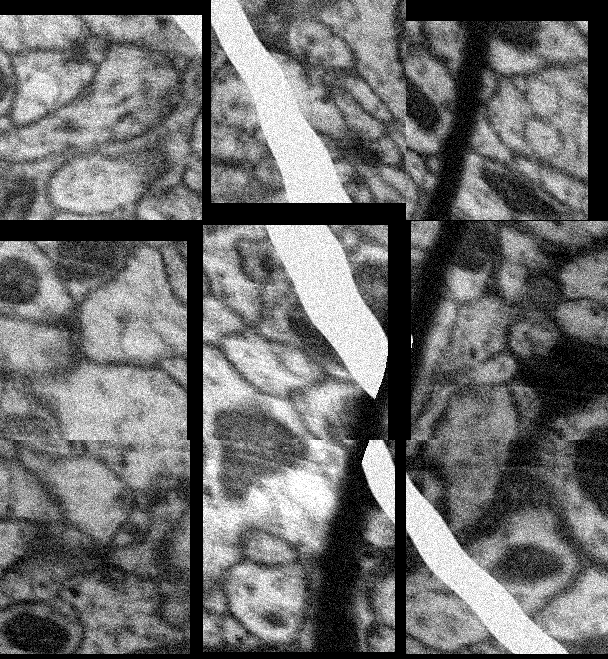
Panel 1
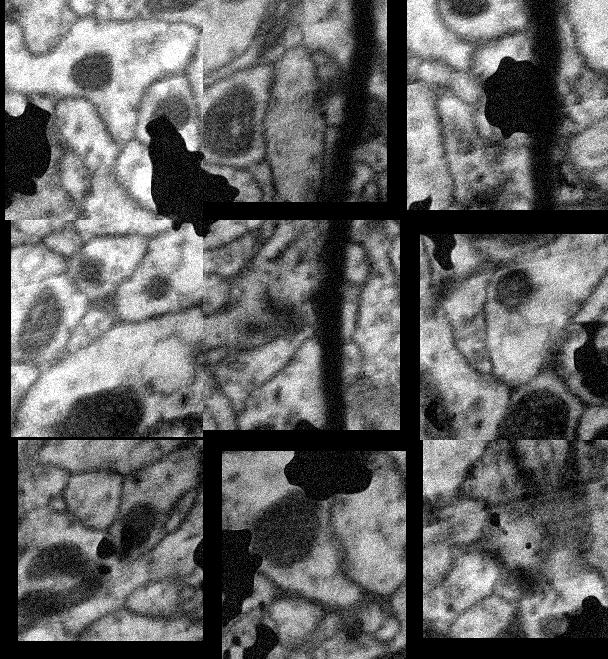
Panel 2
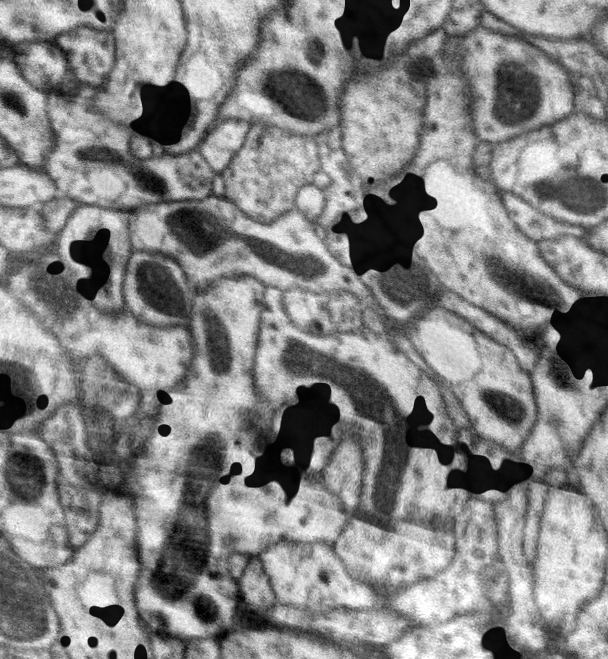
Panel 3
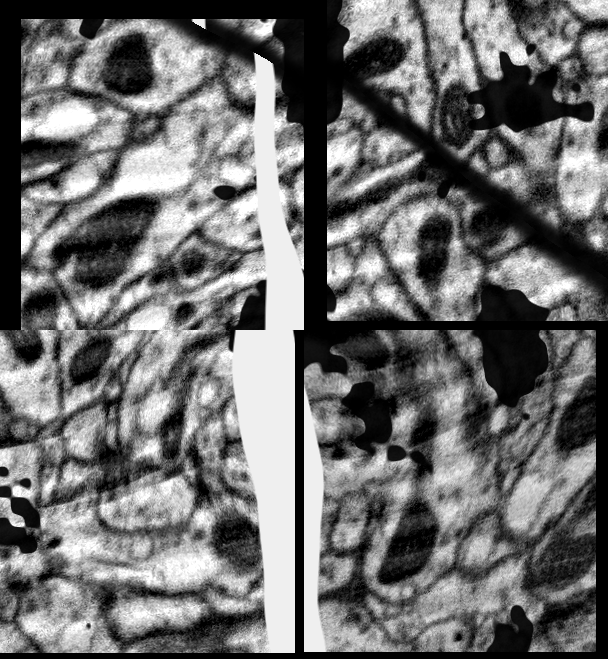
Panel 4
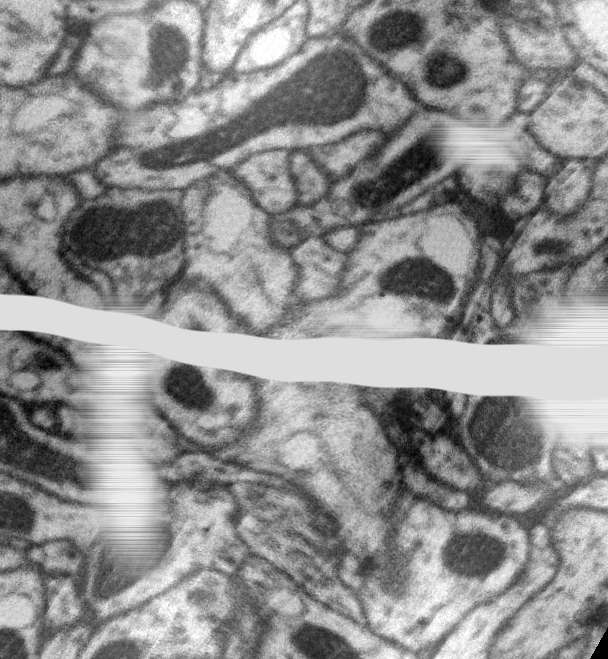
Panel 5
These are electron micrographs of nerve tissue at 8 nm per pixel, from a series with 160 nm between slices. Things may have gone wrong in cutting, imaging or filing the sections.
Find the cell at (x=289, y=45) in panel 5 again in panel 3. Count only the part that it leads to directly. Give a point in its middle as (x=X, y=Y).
(x=539, y=228)

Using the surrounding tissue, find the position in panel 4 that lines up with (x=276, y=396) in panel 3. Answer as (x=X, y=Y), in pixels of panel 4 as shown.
(x=353, y=362)

